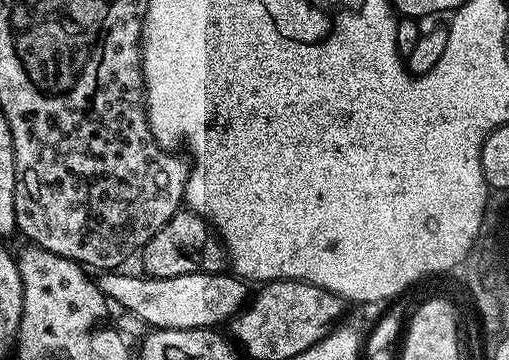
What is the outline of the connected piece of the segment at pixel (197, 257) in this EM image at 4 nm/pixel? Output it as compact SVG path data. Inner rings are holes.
M181 210L176 213L154 238L142 250L144 256L143 271L157 278L174 278L178 274L194 274L195 272L222 272L228 264L228 253L224 251L224 243L208 221L197 212Z

